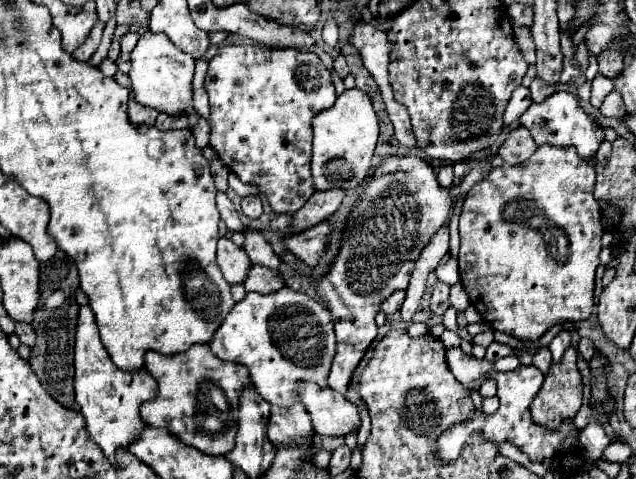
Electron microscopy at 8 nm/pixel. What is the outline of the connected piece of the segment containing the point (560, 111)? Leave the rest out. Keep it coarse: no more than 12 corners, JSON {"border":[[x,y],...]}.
{"border":[[554,92],[520,118],[536,144],[588,160],[604,140],[576,96]]}

